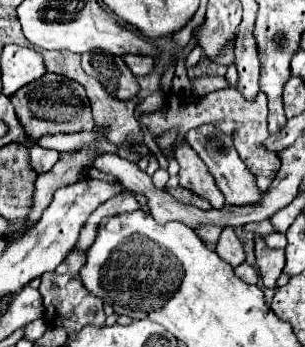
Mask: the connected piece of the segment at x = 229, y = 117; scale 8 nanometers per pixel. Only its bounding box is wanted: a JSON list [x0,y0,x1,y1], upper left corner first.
[139,87,281,191]

